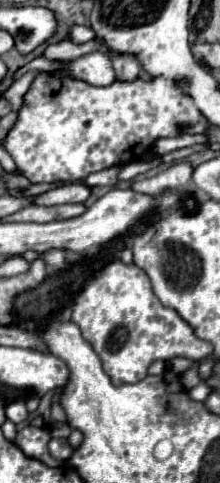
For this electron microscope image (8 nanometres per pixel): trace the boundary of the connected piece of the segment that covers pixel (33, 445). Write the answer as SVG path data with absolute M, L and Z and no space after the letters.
M24 427L18 431L16 445L22 449L26 457L36 457L38 461L44 461L48 467L60 467L64 465L62 461L54 459L48 453L48 441L50 441L50 431L48 429L36 429L36 427Z

